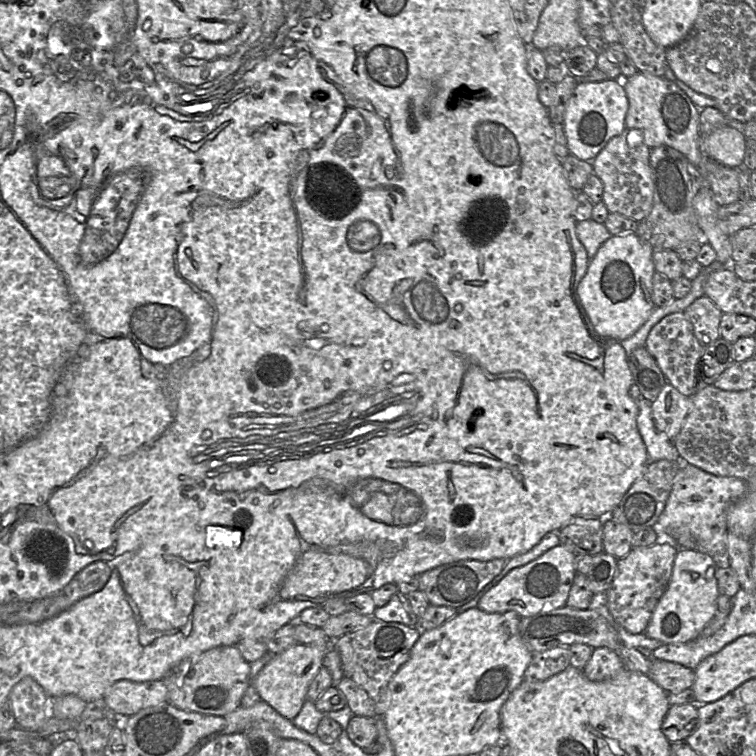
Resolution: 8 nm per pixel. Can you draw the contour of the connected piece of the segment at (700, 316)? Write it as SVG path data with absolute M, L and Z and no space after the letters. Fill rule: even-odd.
M705 295L700 298L694 300L684 311L683 311L686 319L688 319L692 326L693 332L700 343L700 345L704 348L707 348L720 336L720 322L723 313L713 304L713 302Z

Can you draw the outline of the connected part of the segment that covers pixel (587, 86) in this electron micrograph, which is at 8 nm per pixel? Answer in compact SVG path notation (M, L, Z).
M606 79L601 82L577 83L568 101L563 120L570 154L581 160L593 161L611 138L625 130L628 108L629 101L622 82Z

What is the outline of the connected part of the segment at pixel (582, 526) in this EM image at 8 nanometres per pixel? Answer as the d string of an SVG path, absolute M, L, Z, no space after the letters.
M583 517L571 520L559 532L560 545L576 555L603 552L603 519Z

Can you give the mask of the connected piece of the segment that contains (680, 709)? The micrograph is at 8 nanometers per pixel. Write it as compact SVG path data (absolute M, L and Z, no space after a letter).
M671 705L661 726L670 743L683 742L698 725L698 705Z

